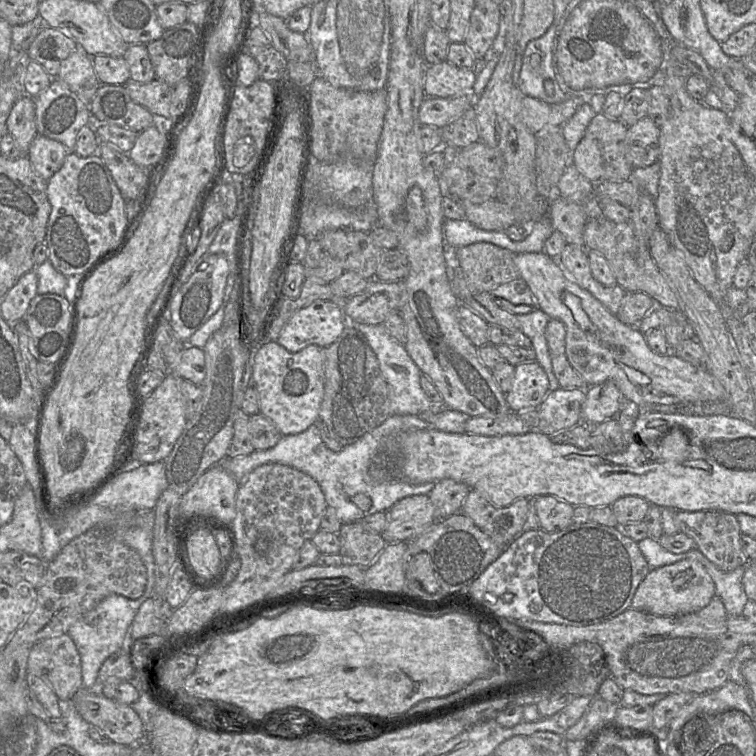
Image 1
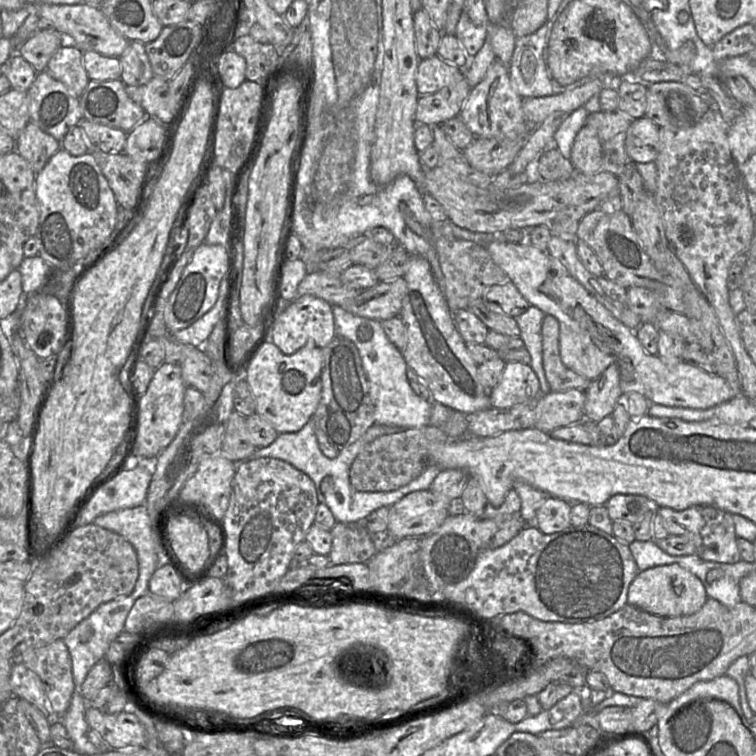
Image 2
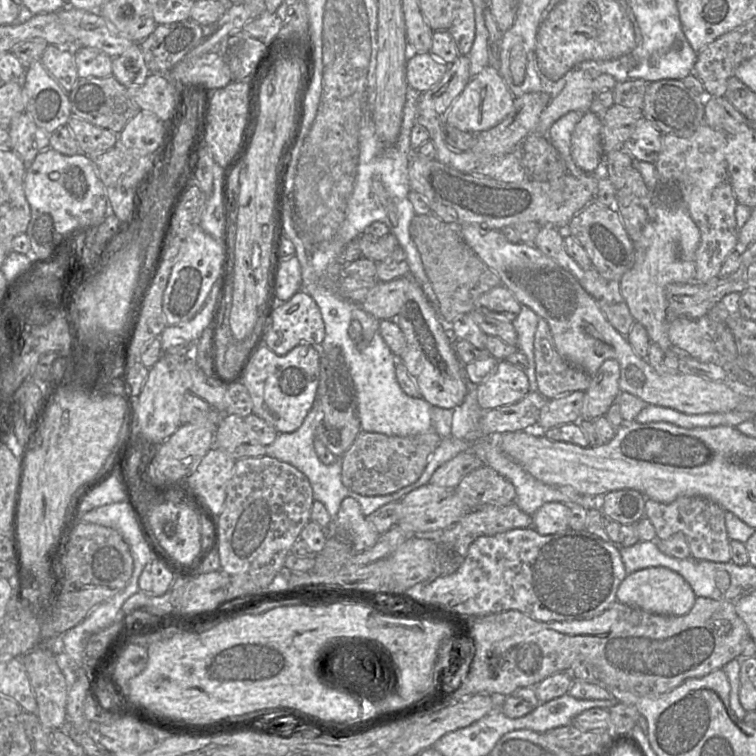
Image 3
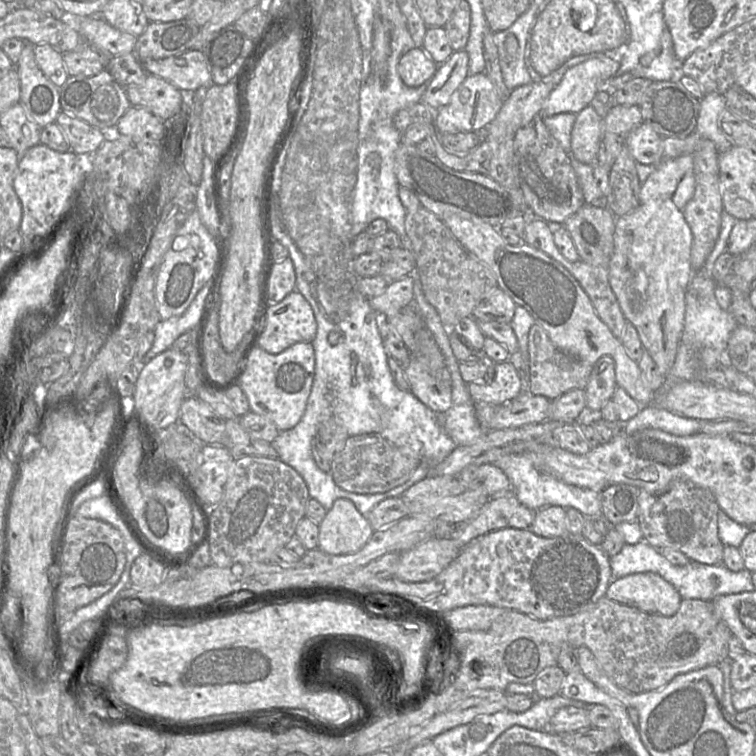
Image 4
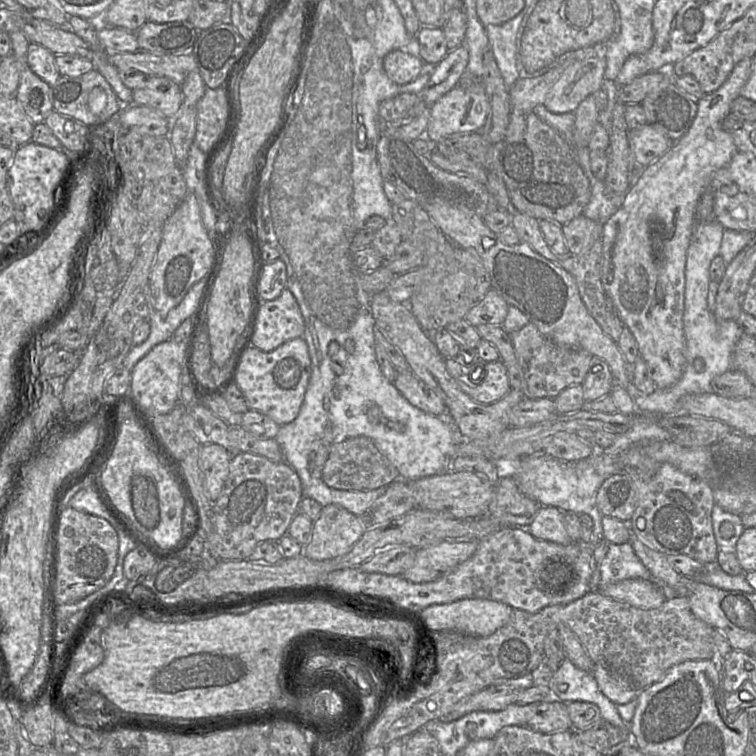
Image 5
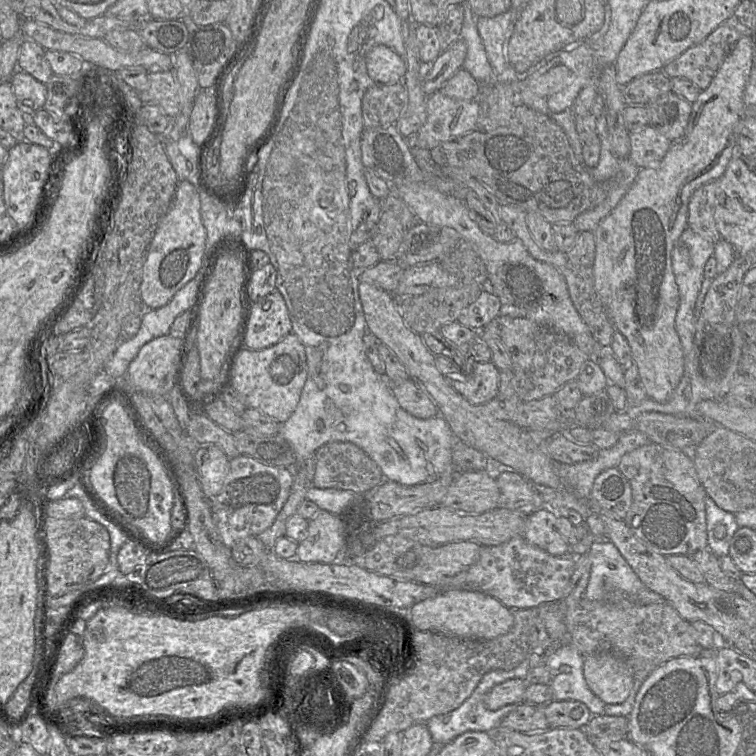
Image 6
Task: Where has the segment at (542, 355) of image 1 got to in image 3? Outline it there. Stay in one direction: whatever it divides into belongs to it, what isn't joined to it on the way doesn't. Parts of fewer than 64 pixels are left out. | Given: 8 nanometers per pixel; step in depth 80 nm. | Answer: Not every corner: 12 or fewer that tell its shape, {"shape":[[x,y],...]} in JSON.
{"shape":[[522,305],[512,321],[518,351],[528,361],[530,392],[537,392],[534,336],[539,319]]}

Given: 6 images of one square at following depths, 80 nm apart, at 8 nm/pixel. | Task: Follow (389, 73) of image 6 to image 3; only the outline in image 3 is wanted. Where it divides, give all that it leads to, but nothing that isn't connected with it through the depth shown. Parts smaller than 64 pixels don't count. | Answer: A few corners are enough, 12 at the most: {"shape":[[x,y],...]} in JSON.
{"shape":[[417,53],[406,62],[409,87],[424,93],[438,84],[449,64]]}

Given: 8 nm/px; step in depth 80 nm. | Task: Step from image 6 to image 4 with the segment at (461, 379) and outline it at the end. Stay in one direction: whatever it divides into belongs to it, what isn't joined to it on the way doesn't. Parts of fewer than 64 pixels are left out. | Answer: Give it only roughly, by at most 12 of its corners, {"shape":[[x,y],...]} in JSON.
{"shape":[[509,361],[467,384],[474,403],[503,405],[523,390]]}

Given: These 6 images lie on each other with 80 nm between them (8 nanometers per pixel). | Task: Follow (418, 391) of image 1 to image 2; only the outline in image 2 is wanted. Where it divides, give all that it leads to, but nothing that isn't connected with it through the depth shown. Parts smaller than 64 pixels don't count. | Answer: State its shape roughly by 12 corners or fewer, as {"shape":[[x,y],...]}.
{"shape":[[332,305],[370,383],[375,424],[419,429],[431,403],[381,322]]}

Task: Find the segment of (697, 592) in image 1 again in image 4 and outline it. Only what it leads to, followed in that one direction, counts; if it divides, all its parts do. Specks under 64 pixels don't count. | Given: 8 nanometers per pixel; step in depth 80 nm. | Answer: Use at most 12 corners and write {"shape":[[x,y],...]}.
{"shape":[[653,572],[613,579],[606,597],[673,616],[683,600]]}

